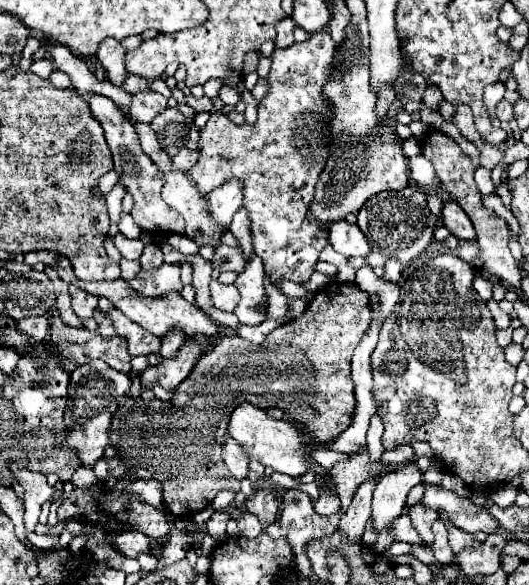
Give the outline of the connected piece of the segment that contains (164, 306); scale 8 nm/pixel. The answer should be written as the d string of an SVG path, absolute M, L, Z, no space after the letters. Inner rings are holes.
M75 279L75 285L81 287L81 289L87 289L93 295L107 297L113 303L113 307L117 307L119 311L123 311L125 317L129 317L131 321L139 323L143 329L147 329L149 333L153 333L157 337L163 337L163 335L167 335L173 329L183 331L185 337L195 337L195 335L205 335L209 339L219 337L217 323L213 323L197 305L185 301L181 297L181 293L173 293L173 295L167 295L163 299L149 299L145 295L137 295L135 291L131 291L129 283L123 281L123 279L117 279L117 281L101 281L101 283L81 283L79 279Z

